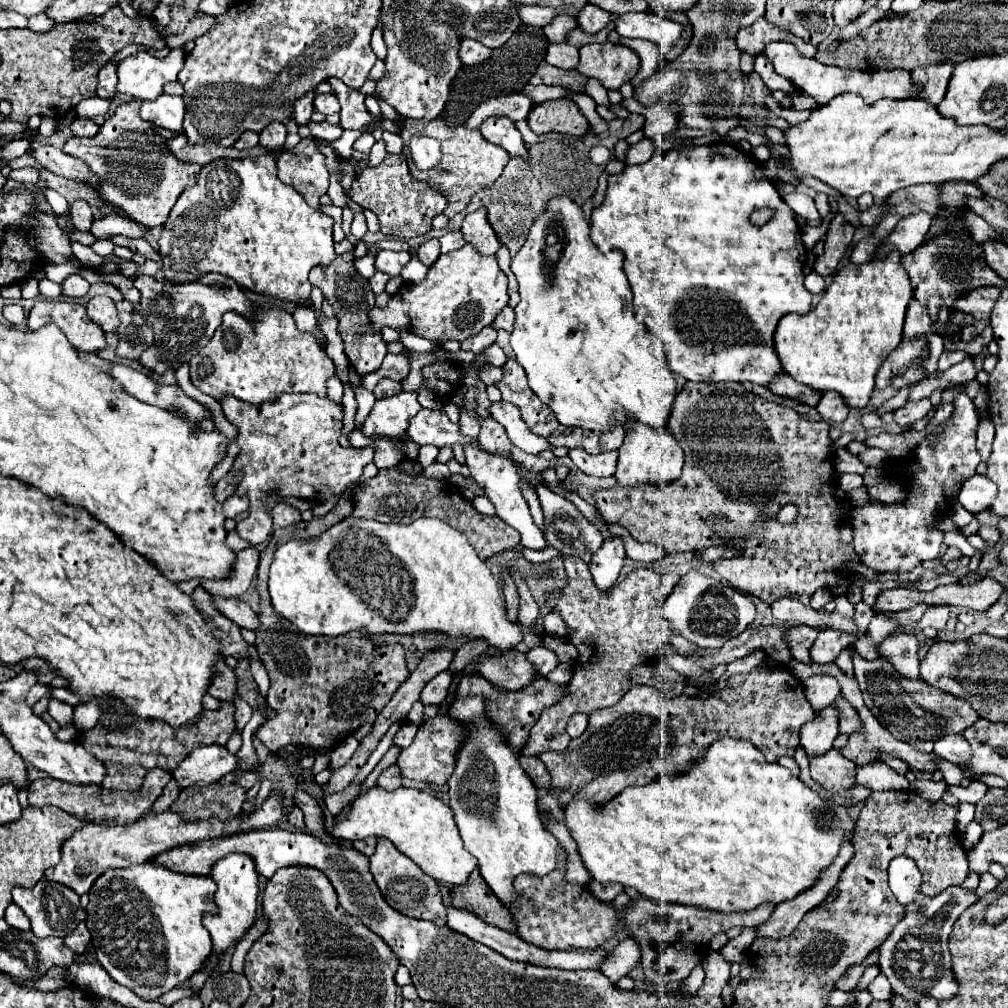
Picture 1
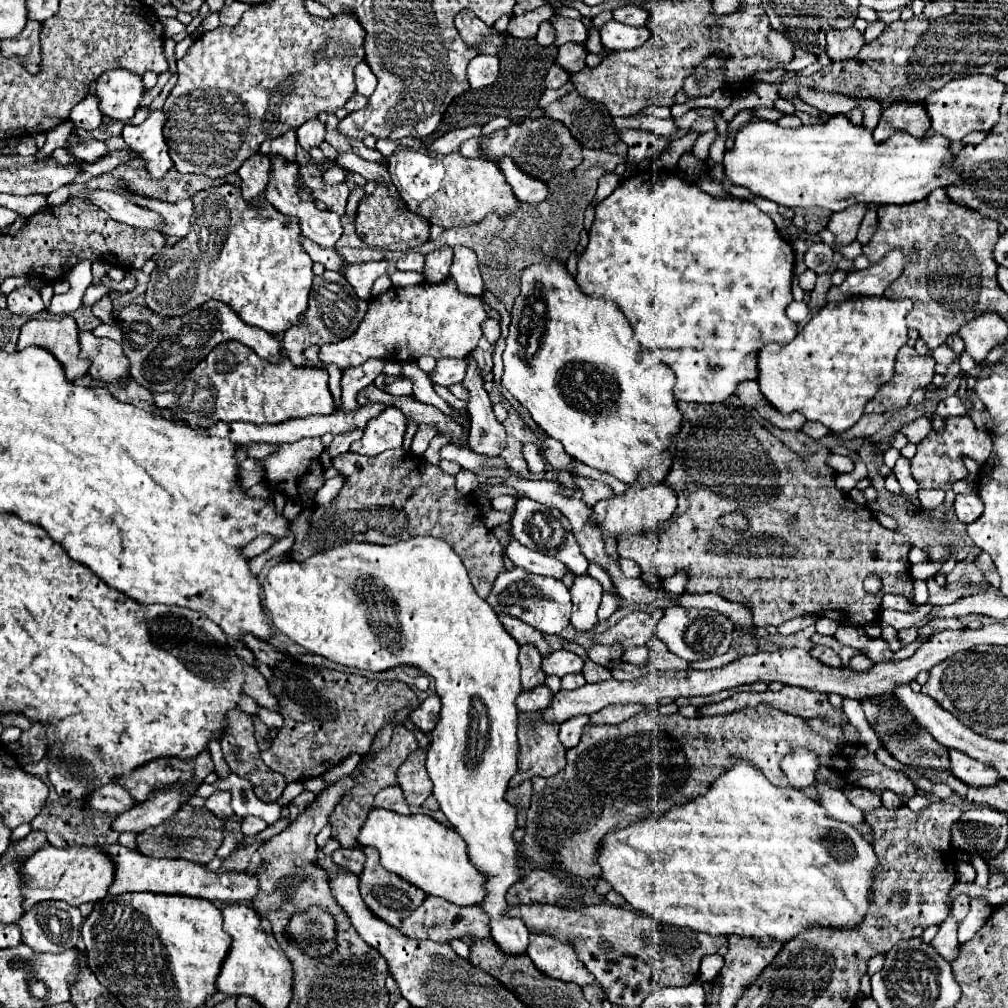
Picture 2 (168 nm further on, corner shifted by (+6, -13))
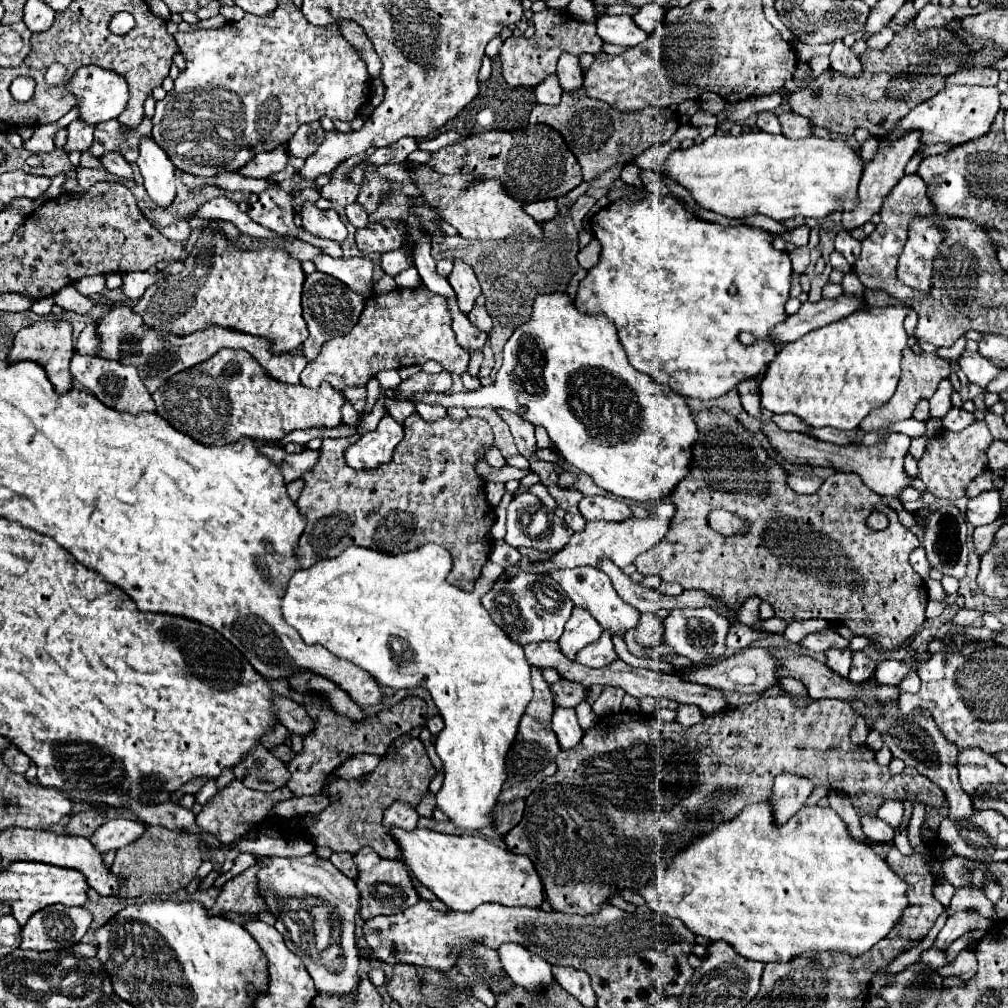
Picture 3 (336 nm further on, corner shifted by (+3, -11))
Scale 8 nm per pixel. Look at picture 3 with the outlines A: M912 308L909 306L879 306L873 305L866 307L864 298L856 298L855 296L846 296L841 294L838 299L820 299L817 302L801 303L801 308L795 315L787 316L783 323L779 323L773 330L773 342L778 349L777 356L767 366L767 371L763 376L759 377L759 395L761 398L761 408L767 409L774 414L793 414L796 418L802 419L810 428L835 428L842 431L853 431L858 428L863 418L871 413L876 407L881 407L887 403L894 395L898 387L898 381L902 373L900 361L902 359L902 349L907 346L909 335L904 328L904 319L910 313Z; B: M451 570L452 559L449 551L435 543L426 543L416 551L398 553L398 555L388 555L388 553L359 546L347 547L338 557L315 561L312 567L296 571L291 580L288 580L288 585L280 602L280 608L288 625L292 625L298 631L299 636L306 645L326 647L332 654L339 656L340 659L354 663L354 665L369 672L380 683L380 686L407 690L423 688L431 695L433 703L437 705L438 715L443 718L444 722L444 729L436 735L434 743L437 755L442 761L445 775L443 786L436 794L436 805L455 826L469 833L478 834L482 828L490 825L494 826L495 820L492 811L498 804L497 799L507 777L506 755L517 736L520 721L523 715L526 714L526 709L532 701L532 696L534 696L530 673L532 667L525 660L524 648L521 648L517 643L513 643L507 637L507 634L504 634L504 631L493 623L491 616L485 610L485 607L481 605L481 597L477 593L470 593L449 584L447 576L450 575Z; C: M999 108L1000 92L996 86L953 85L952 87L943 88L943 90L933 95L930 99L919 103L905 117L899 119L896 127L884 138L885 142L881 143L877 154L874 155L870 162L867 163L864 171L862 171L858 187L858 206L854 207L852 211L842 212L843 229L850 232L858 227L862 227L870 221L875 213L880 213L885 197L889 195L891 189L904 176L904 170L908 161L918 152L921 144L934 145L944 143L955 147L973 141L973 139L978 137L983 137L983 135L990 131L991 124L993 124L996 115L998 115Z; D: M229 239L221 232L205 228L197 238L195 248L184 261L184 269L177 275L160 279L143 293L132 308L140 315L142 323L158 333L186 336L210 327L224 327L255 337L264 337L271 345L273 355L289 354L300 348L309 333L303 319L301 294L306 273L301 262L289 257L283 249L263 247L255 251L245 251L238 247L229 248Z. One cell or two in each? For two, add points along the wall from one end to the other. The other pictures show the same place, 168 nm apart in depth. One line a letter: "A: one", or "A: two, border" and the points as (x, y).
A: two, border (865, 307), (832, 320), (824, 326), (814, 328), (791, 342), (785, 342), (778, 349)
B: one
C: two, border (884, 142), (889, 143), (903, 133), (917, 130), (920, 134), (919, 141), (921, 143)
D: one

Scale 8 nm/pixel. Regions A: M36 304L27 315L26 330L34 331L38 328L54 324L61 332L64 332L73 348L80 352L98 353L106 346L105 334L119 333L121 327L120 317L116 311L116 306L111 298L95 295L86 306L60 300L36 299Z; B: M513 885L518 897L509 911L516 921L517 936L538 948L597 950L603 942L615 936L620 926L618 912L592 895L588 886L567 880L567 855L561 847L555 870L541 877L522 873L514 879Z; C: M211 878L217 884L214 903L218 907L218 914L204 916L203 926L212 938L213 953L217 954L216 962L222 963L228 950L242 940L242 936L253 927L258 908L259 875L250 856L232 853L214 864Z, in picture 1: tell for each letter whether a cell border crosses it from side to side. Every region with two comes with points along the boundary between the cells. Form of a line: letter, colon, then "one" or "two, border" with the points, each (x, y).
A: two, border (85, 306), (86, 314), (105, 333)
B: one
C: one

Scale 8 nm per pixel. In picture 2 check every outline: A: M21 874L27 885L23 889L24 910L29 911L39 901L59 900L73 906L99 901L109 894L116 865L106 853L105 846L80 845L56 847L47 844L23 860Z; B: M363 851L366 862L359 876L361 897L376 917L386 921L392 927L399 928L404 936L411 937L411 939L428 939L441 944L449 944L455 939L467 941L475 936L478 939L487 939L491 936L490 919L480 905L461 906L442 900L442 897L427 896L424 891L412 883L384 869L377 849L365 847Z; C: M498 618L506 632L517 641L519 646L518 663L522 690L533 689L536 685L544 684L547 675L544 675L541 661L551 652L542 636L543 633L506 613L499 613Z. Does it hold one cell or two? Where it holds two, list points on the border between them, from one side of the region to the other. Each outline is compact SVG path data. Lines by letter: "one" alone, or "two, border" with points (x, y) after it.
A: one
B: two, border (426, 895), (421, 903), (400, 923), (399, 927)
C: two, border (519, 646), (526, 643), (533, 644), (542, 657)

